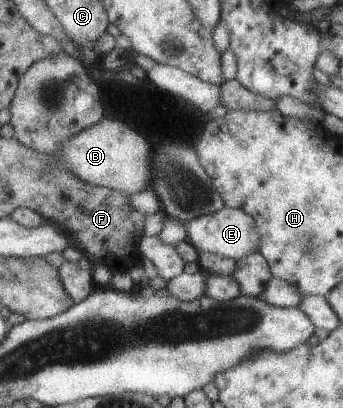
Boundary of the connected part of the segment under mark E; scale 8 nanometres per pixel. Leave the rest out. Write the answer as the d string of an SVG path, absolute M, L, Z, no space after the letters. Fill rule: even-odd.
M224 206L223 209L215 213L205 214L196 217L191 221L183 222L183 227L187 229L188 241L196 247L198 252L215 253L221 256L233 258L236 261L259 252L261 235L257 225L248 213L243 213L243 209Z

